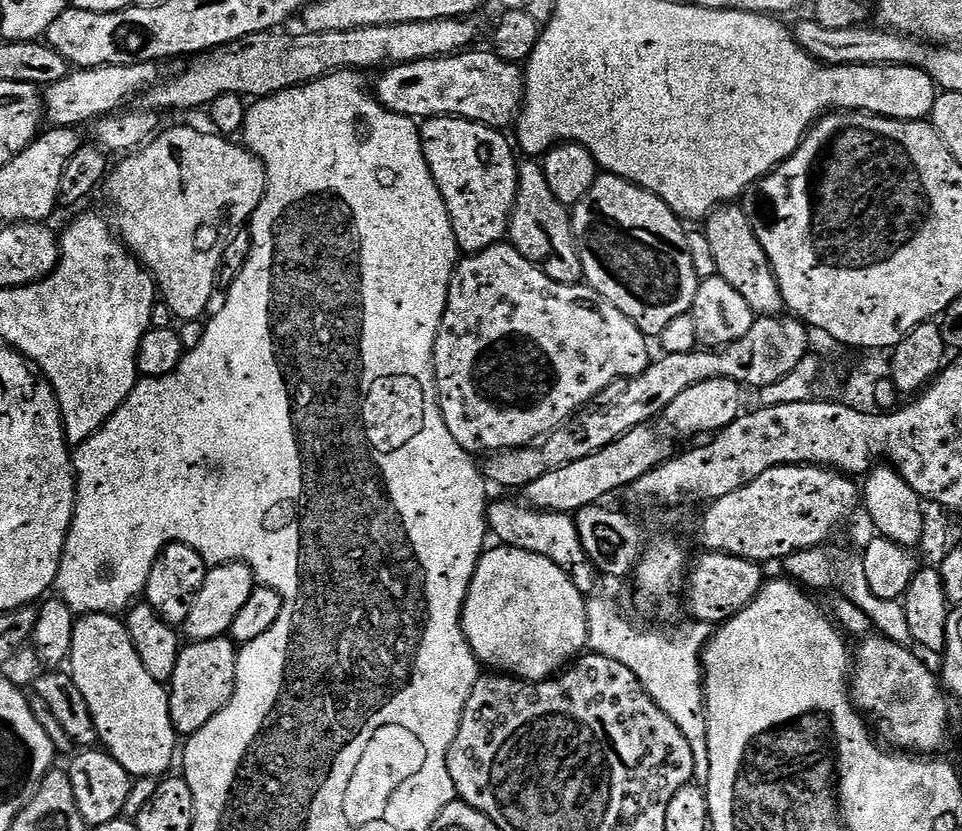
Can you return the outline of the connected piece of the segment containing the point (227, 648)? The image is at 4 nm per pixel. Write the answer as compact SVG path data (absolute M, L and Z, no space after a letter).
M228 636L209 640L193 640L185 643L178 654L178 666L174 666L174 678L167 685L170 718L181 737L192 736L210 722L232 701L236 689L238 648Z

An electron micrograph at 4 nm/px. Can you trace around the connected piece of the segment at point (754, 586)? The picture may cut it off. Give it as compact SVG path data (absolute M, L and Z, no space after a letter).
M701 551L696 561L691 561L686 572L686 612L693 621L719 626L739 614L760 593L766 583L766 575L755 560L738 558L725 552Z

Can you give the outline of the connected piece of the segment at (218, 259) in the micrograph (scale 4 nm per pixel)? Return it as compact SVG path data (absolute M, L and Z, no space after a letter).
M168 128L156 133L143 148L137 148L135 152L125 155L120 165L111 169L110 175L106 180L106 189L112 195L112 200L116 203L116 220L118 225L118 235L124 241L124 245L128 247L128 251L148 269L152 275L159 295L162 297L163 303L170 306L173 317L177 321L200 320L203 312L207 310L208 303L212 300L212 295L218 292L218 277L220 274L220 263L222 262L222 250L226 250L226 246L230 242L230 238L236 232L241 231L251 221L254 210L262 202L264 191L268 185L268 175L264 169L264 164L248 151L247 148L239 143L233 142L227 136L213 134L211 131L199 132L196 128Z

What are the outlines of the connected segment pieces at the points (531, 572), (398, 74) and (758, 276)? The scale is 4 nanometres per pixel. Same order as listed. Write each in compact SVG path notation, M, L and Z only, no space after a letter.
M495 547L485 551L474 570L460 625L464 627L472 653L485 669L515 676L518 680L547 680L587 649L588 600L585 593L580 592L568 575L554 566L549 558L524 549Z
M465 50L457 52L455 56L435 56L429 60L415 60L409 64L394 64L385 67L379 73L380 81L377 82L376 88L374 84L374 95L380 101L380 105L386 110L390 110L399 116L411 116L413 118L431 118L434 116L457 116L459 120L473 120L479 124L485 124L487 128L494 128L497 130L504 130L515 121L516 117L520 115L520 105L524 102L524 69L521 65L511 64L502 58L498 58L496 53L491 50L485 52L476 52L477 50Z
M736 202L722 204L708 215L707 224L706 235L710 242L710 251L714 253L716 275L730 282L730 286L734 286L734 290L738 290L738 294L746 298L746 306L750 306L757 317L781 315L785 311L784 299L778 290L774 270L766 258L766 250L762 250L746 218L743 207Z

